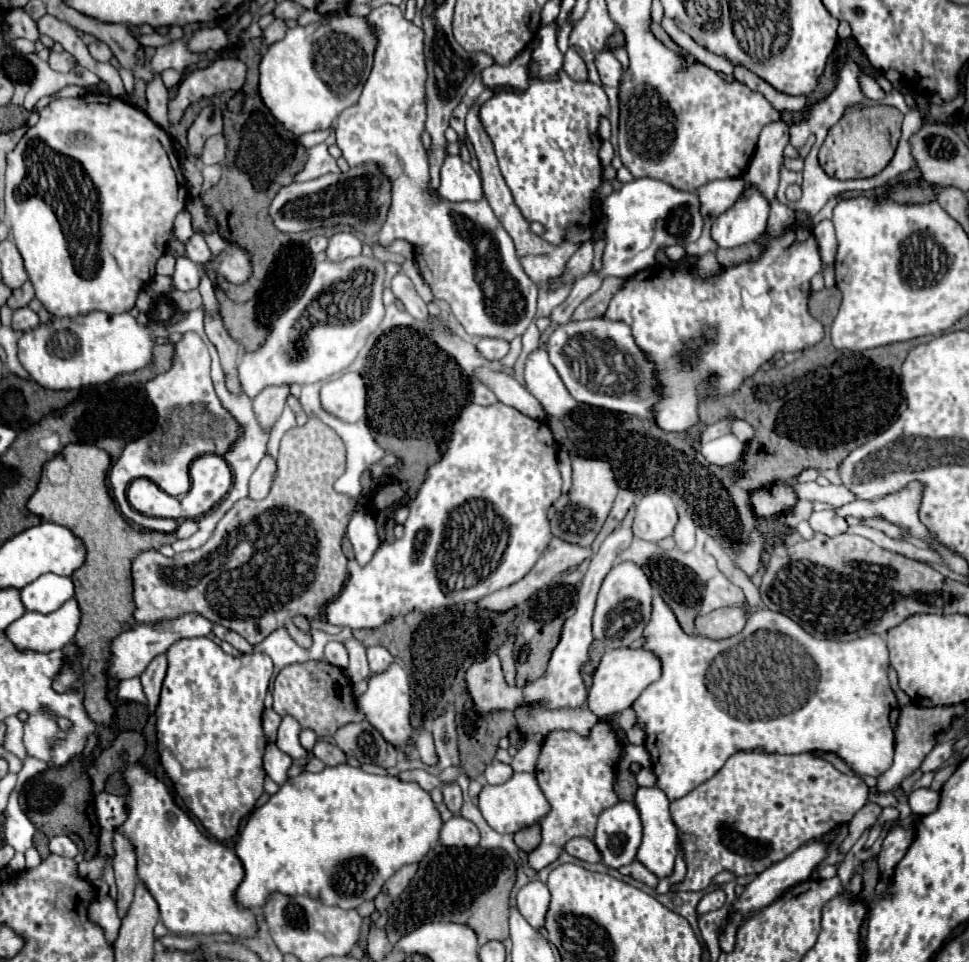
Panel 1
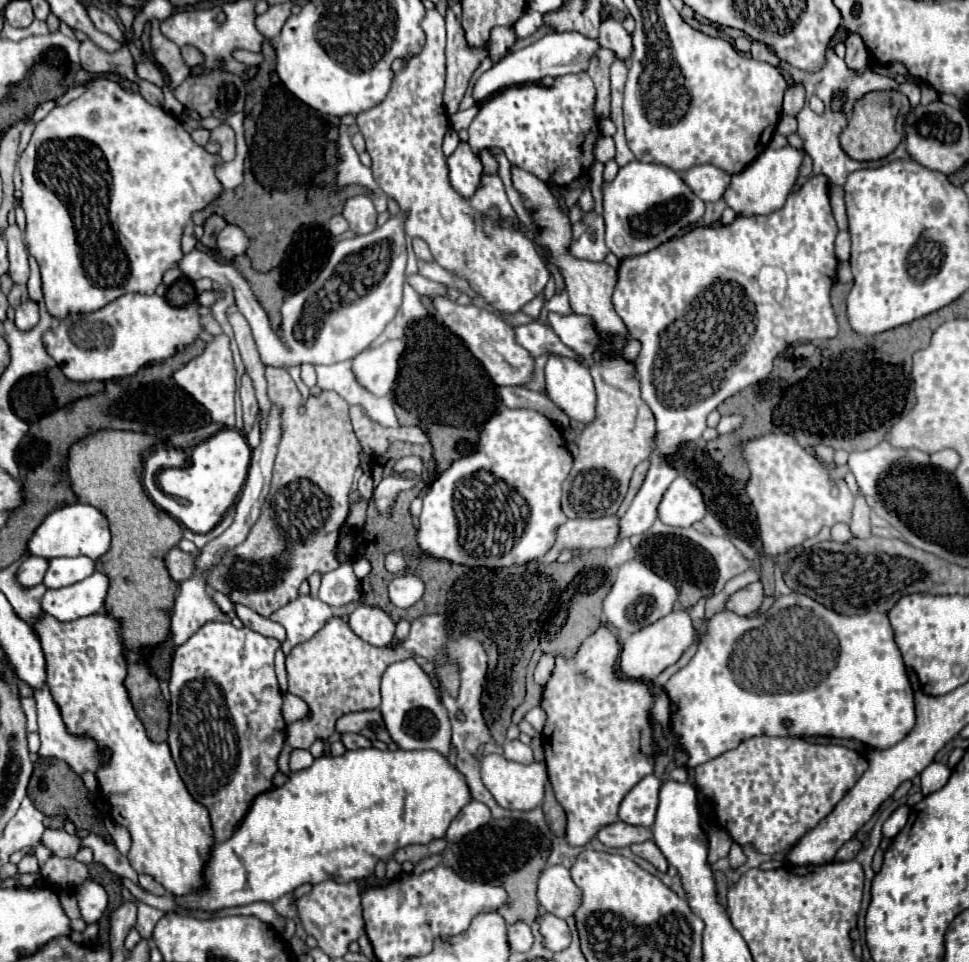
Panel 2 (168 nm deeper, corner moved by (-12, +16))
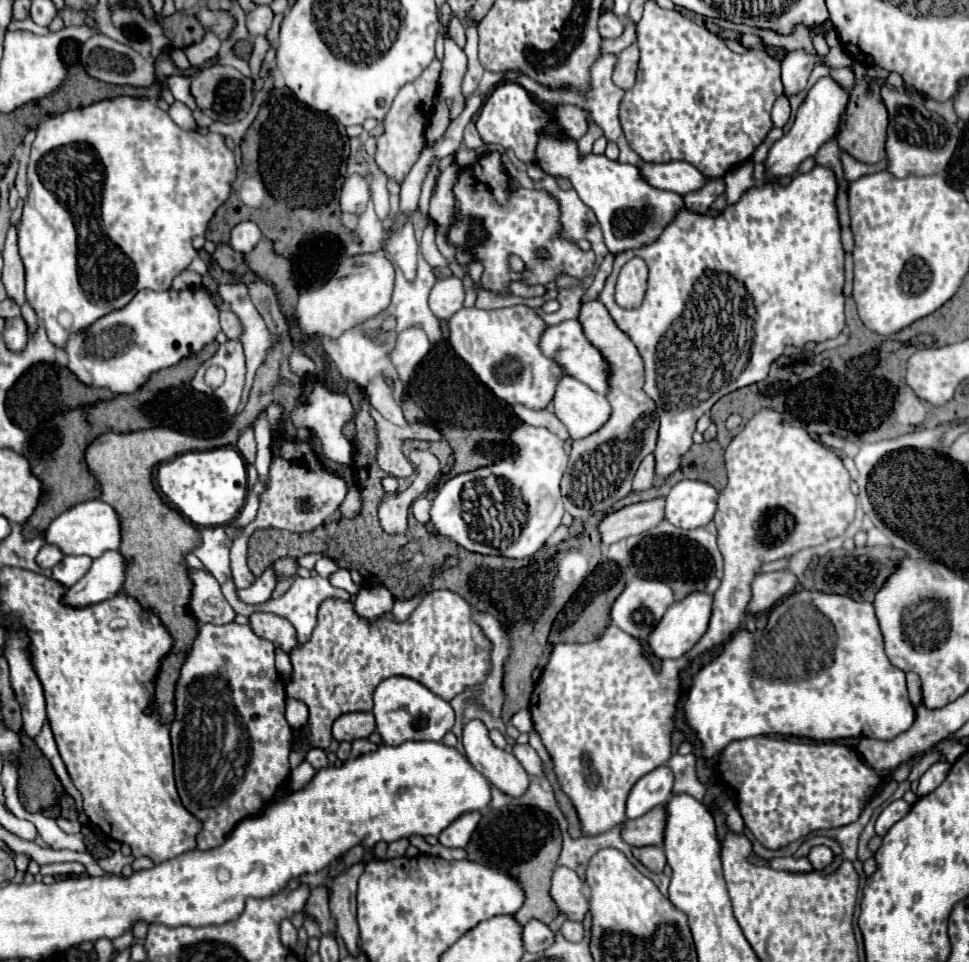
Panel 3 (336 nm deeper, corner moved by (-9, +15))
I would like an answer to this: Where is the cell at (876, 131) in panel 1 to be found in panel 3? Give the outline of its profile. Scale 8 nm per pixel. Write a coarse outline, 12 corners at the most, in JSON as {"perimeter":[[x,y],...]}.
{"perimeter":[[867,77],[849,93],[839,147],[857,161],[885,159],[887,109]]}

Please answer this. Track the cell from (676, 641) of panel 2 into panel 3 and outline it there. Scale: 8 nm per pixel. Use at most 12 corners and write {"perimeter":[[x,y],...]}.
{"perimeter":[[713,597],[673,603],[645,639],[645,651],[679,659],[701,639]]}

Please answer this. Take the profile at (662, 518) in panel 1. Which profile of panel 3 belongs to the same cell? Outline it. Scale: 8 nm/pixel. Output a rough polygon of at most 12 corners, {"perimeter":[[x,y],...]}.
{"perimeter":[[703,481],[671,487],[665,519],[681,529],[707,525],[717,491]]}

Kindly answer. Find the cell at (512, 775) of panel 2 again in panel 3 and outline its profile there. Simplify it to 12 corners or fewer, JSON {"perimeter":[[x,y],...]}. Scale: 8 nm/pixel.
{"perimeter":[[485,725],[463,727],[469,763],[499,791],[521,797],[529,773],[497,749]]}

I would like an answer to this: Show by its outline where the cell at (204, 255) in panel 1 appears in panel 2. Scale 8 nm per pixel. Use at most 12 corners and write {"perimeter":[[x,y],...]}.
{"perimeter":[[228,224],[218,234],[224,254],[244,254],[250,244],[246,232]]}

